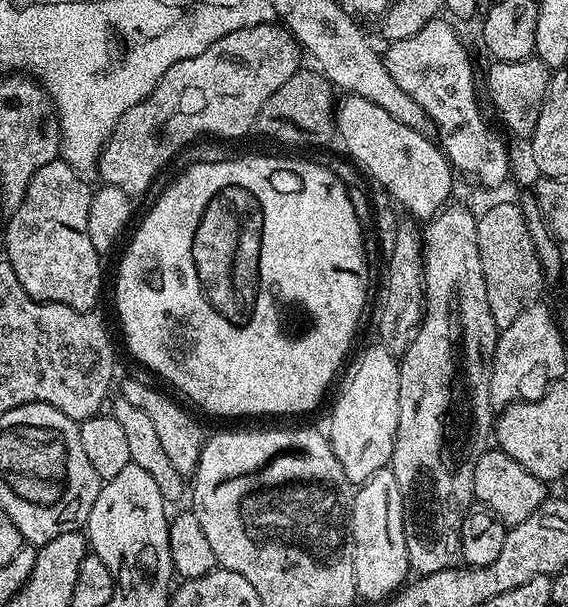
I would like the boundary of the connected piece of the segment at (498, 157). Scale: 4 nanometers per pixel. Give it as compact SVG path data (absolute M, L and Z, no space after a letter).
M437 16L425 24L414 36L406 36L406 40L391 43L383 51L384 66L394 76L398 88L406 92L412 100L424 109L428 121L440 133L438 145L444 151L453 171L470 174L484 186L500 186L508 178L508 146L488 127L484 114L480 111L480 102L476 99L476 74L472 71L472 58L464 47L462 39L456 35L451 21L443 22L443 17Z

